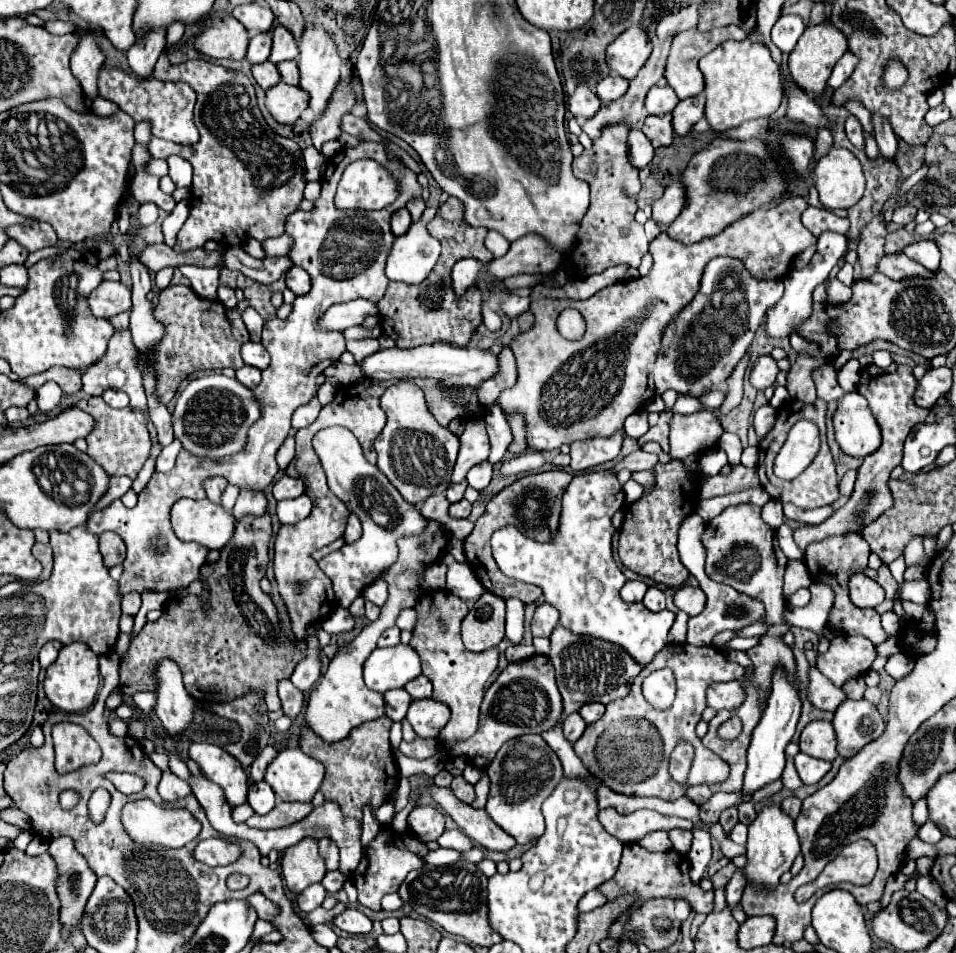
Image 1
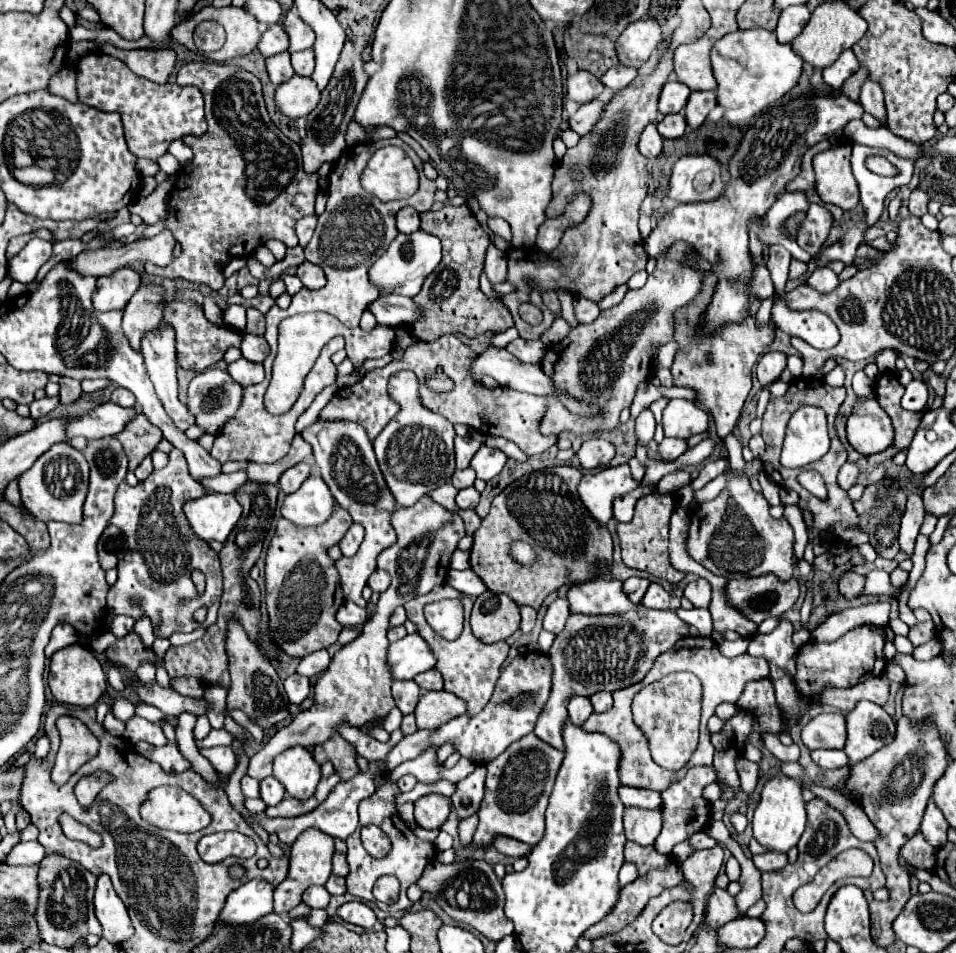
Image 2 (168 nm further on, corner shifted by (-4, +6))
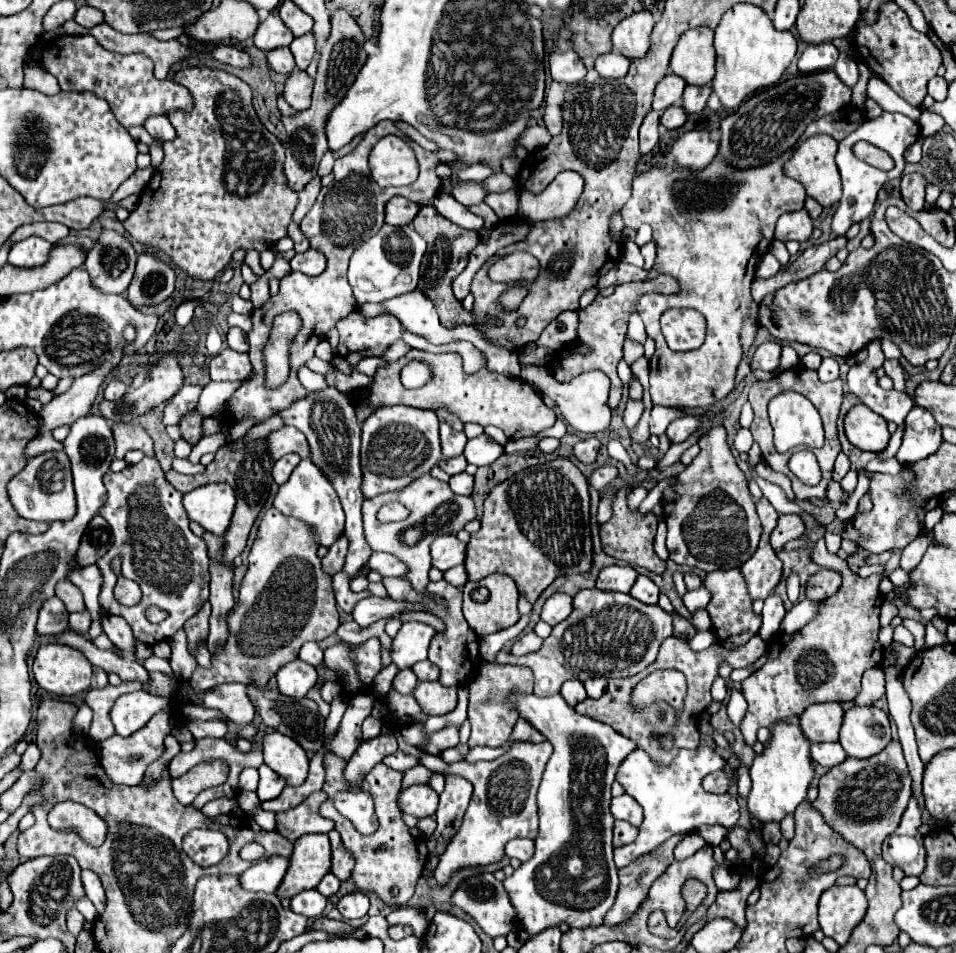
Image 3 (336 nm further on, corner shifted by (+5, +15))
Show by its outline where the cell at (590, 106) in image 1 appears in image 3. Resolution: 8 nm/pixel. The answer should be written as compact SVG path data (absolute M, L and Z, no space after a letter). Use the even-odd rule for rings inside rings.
M573 50L553 52L549 56L549 72L555 82L565 82L565 84L577 84L587 74L581 58Z

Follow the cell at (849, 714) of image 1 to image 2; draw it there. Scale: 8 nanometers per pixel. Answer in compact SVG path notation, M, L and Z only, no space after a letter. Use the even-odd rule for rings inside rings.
M860 701L848 715L848 741L844 753L852 763L858 763L890 741L894 741L896 721L878 705Z

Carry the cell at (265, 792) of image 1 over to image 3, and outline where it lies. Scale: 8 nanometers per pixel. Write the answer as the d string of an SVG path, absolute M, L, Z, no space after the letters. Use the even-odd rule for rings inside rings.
M261 764L259 766L259 788L257 788L257 796L261 798L261 802L279 796L283 788L285 788L285 780L281 780L281 776L277 776L269 766Z

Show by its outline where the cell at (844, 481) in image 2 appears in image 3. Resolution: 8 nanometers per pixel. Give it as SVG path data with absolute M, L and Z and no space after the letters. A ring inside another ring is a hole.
M841 452L839 456L837 456L837 460L835 460L835 468L833 468L833 480L841 480L845 474L849 472L849 458Z

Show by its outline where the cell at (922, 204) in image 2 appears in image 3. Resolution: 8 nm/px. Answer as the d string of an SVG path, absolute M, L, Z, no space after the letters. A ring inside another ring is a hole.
M905 174L901 178L901 196L903 202L913 210L921 210L925 204L925 178L921 174Z

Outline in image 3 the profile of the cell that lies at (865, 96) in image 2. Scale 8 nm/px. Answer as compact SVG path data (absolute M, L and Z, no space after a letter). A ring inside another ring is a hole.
M839 54L839 60L837 60L837 66L833 68L835 72L837 72L837 76L849 86L849 88L853 88L855 84L857 84L857 80L859 80L859 70L857 70L857 64L851 60L851 58L847 58L845 54Z

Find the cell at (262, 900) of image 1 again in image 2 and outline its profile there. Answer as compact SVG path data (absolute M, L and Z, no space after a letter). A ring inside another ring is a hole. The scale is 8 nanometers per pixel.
M306 829L306 833L302 833L292 845L288 877L274 891L274 911L276 913L292 911L300 903L302 893L310 885L324 885L332 873L332 855L334 855L334 839L330 839L318 829Z

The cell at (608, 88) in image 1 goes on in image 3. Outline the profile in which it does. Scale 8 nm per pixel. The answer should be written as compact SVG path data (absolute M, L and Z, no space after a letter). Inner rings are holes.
M609 52L605 56L599 56L595 62L595 70L599 72L601 78L623 78L629 70L631 60L617 54L617 52Z

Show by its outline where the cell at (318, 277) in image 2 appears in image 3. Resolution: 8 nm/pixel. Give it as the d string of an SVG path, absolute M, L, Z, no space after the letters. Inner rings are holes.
M309 248L303 254L295 254L289 264L293 270L299 270L307 276L317 276L325 270L325 256L321 256L321 252L317 252L317 250Z

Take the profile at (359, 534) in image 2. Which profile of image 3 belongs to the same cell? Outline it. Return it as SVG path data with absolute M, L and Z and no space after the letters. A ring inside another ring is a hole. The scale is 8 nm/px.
M341 534L341 536L335 540L335 544L329 548L327 556L323 558L323 570L325 570L327 574L337 574L337 572L339 572L339 568L341 568L343 562L345 562L347 546L349 546L349 540L347 540L345 534Z

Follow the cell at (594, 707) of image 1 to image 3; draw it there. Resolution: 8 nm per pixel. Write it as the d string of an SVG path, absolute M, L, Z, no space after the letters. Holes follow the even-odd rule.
M591 678L591 680L585 680L583 684L585 684L585 690L587 690L589 698L599 698L605 692L607 680L605 678Z

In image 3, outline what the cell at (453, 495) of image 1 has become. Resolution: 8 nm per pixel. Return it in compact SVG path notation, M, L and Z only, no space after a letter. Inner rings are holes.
M465 456L451 458L451 460L439 460L439 468L441 468L443 472L447 472L449 476L455 476L455 474L461 474L461 472L465 472L465 466L467 466L467 462L465 462Z

